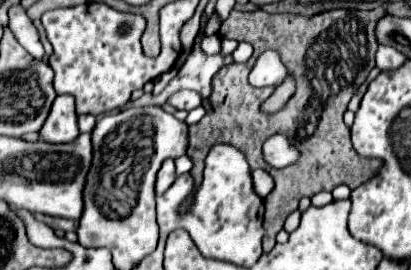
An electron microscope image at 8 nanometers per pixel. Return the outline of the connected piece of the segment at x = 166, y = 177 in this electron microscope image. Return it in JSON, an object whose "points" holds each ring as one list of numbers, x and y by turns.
{"points":[[169,158,169,160,163,162,163,166,161,166,159,174,157,174,157,186,155,186,157,196,163,194,163,192,175,182,175,178,177,178,177,174,175,174,175,164,173,164,173,160]]}

